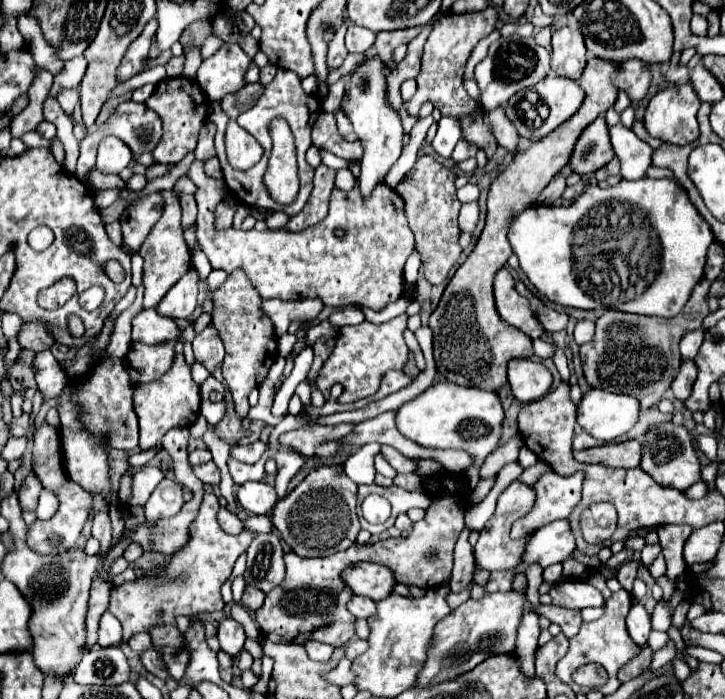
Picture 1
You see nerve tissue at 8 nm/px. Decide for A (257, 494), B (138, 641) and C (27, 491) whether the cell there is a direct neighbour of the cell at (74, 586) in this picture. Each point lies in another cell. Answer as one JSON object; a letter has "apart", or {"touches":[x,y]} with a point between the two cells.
{"A":"apart","B":"apart","C":{"touches":[19,503]}}

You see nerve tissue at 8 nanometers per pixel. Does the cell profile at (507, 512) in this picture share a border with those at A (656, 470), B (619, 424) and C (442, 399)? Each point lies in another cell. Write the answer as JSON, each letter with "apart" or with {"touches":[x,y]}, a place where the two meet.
{"A":"apart","B":"apart","C":"apart"}

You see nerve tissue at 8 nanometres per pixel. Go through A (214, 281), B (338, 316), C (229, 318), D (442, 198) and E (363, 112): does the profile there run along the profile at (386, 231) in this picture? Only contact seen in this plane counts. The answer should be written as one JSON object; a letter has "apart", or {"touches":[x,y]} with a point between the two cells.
{"A":{"touches":[222,270]},"B":{"touches":[346,306]},"C":{"touches":[248,280]},"D":{"touches":[406,217]},"E":{"touches":[371,190]}}

